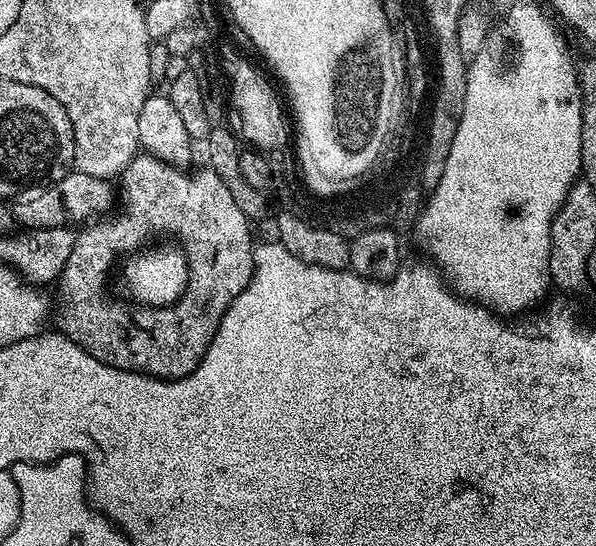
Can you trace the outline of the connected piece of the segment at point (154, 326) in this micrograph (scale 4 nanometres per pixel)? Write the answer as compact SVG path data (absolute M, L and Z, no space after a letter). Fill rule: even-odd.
M134 156L120 177L120 207L113 214L95 218L77 229L72 255L68 257L68 262L56 281L56 289L62 295L62 309L59 312L57 309L56 312L56 328L61 335L67 336L72 342L76 342L76 346L92 354L92 358L108 366L116 366L129 372L142 372L158 380L179 380L196 370L212 338L218 332L228 306L232 306L244 286L248 286L254 273L256 244L255 241L250 241L252 224L247 220L244 210L236 206L236 201L232 199L232 190L228 190L228 186L220 182L218 175L209 166L203 167L203 172L198 172L195 176L189 176L188 173L189 171L175 168L173 164L166 164L155 156ZM165 232L170 235L167 237L176 238L186 254L186 263L190 265L188 282L186 289L182 291L182 297L176 303L166 304L163 308L151 308L144 304L127 302L125 299L113 300L106 293L106 279L109 278L114 263L116 268L120 258L139 251L147 243L145 240L149 236L162 236Z

